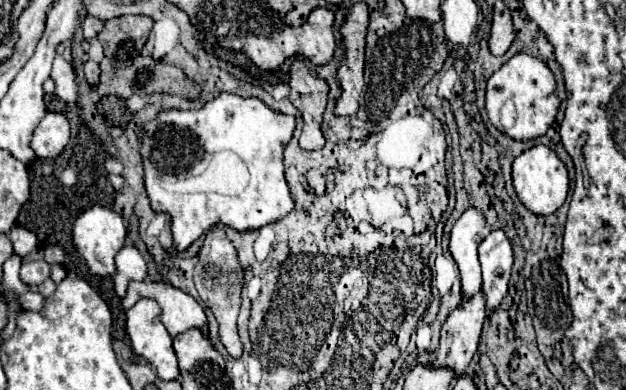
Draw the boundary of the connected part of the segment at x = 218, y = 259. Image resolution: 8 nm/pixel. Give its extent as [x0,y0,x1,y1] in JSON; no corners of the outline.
[194,227,244,359]

